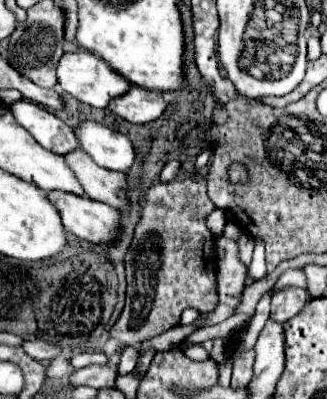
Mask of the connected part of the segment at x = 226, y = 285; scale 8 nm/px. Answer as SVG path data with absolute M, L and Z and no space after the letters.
M219 236L217 246L225 250L225 258L219 260L219 264L217 264L219 306L207 318L207 324L223 322L237 310L237 306L241 302L241 294L245 290L245 280L247 280L247 268L237 258L237 244L233 240L227 240L225 236Z

